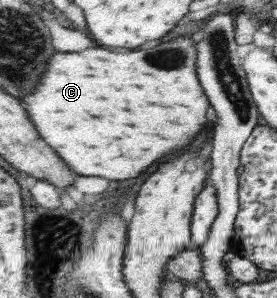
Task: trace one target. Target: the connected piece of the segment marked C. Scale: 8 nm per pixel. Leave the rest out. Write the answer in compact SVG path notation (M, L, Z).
M198 34L186 35L130 53L116 53L102 47L90 47L82 53L56 53L48 65L48 75L40 79L40 87L24 97L22 103L32 111L40 135L60 151L60 157L78 175L106 177L112 181L138 177L162 157L188 147L202 127L210 123L206 117L210 101L196 73L198 39Z

